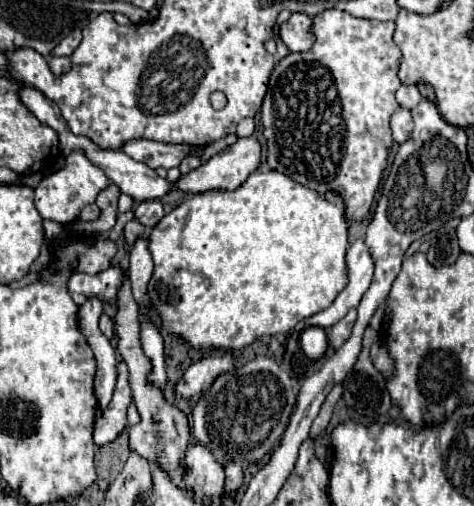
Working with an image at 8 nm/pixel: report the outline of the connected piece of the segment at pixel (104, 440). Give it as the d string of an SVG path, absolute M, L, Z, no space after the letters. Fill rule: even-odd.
M123 361L117 365L117 387L109 407L103 413L95 415L93 425L93 439L97 445L111 443L127 425L127 407L131 403L131 389L129 389L129 371Z

